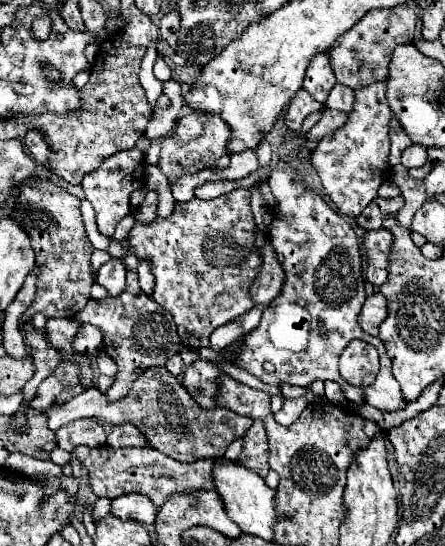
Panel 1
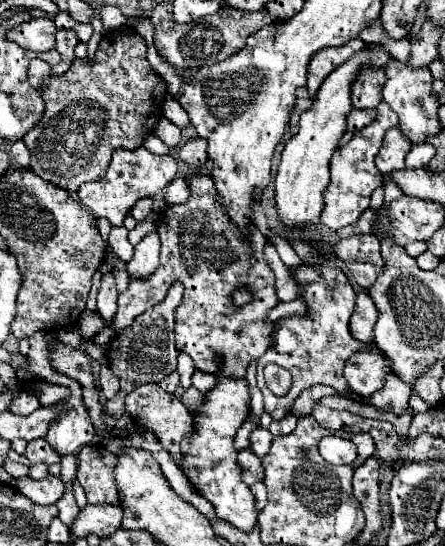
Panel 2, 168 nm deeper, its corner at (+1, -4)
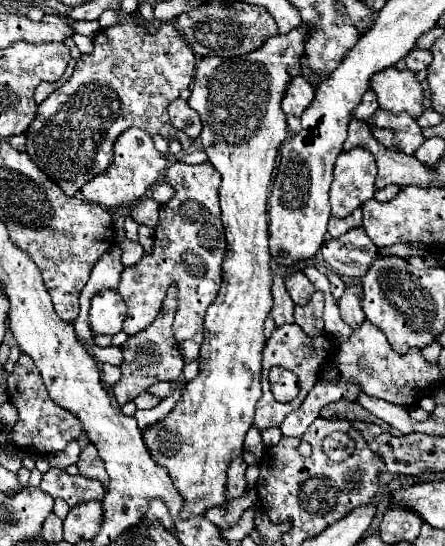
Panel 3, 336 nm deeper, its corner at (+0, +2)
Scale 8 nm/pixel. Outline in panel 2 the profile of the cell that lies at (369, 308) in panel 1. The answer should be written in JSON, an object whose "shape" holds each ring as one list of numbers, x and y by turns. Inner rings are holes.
{"shape":[[362,292,358,294,358,300,356,300,356,308,354,308,354,314,350,318,350,332,354,338,362,340,362,342,370,342,374,336,372,336,372,330,374,330,374,322,376,322,376,306,372,302,372,298,368,296,368,292]]}

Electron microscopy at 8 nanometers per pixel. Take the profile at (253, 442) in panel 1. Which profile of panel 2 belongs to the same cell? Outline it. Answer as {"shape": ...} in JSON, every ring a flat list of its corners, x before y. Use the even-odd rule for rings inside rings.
{"shape":[[244,448,238,452,238,464,242,466,242,480,252,486,254,482,260,482,264,478,264,470,262,470,262,462,260,458,254,454,252,448]]}

